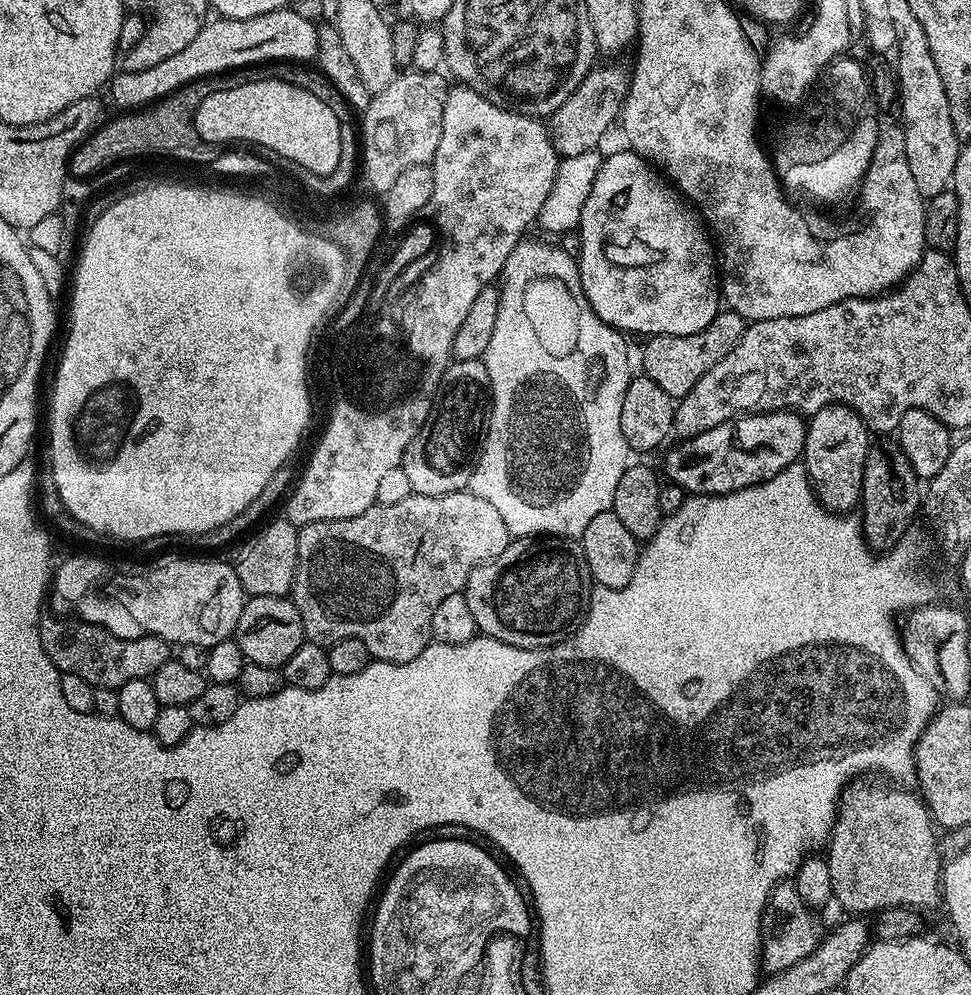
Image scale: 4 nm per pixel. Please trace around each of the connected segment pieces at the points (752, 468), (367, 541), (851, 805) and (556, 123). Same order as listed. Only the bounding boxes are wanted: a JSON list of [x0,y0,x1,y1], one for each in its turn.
[[664,412,808,496],[290,490,510,664],[826,774,942,914],[550,67,629,157]]

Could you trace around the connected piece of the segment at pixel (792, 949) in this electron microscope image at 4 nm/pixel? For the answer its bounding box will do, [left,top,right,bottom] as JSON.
[760,882,820,973]

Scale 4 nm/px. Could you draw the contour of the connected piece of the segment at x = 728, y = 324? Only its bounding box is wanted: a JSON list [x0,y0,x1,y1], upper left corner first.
[643,310,746,398]

